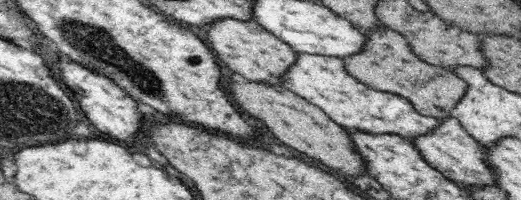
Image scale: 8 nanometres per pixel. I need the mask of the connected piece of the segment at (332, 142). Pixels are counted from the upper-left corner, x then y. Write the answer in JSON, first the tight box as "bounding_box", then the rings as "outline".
{"bounding_box":[229,76,367,176],"outline":[[[234,76],[229,79],[229,91],[235,104],[245,113],[263,121],[271,133],[285,145],[319,159],[331,169],[351,176],[367,175],[364,159],[356,152],[351,136],[344,127],[333,121],[323,110],[308,103],[306,99],[285,89],[281,84],[249,81]]]}

